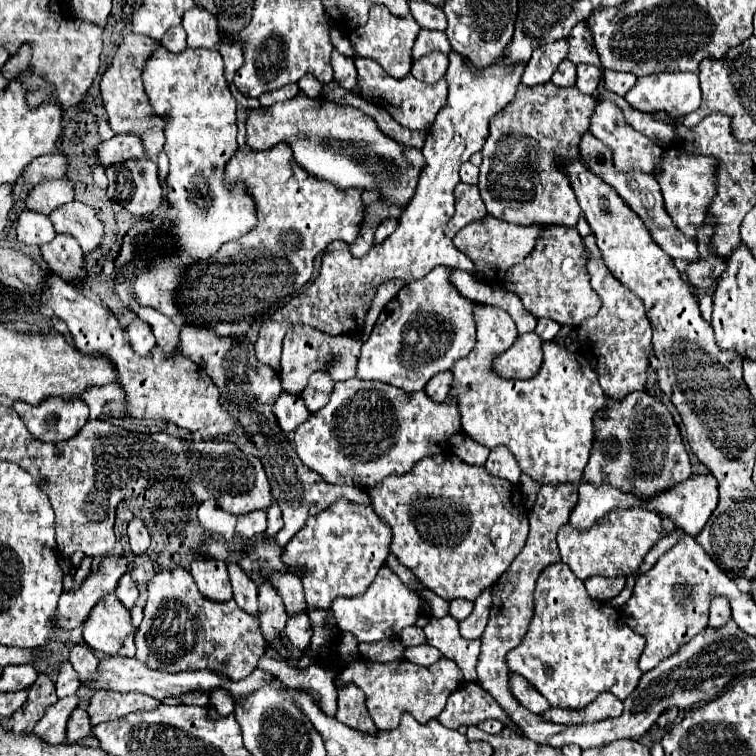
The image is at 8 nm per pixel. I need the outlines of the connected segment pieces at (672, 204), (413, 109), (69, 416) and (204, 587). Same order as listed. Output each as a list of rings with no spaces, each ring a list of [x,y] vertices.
[[[675,148],[665,152],[665,158],[663,158],[663,178],[657,178],[657,182],[659,182],[663,198],[665,198],[667,214],[671,216],[673,224],[681,232],[685,232],[689,238],[697,236],[697,230],[703,224],[705,206],[715,196],[713,168],[715,168],[715,160],[713,158],[693,156],[693,154],[675,150]]]
[[[355,58],[357,74],[359,74],[359,92],[367,102],[373,102],[375,106],[385,108],[401,126],[409,130],[427,130],[431,126],[431,118],[439,112],[443,102],[447,102],[447,82],[439,80],[437,84],[427,84],[417,80],[409,74],[407,78],[391,78],[375,60],[367,58]]]
[[[49,398],[39,406],[15,402],[13,408],[27,430],[41,442],[65,442],[73,438],[89,416],[89,408],[81,398]]]
[[[215,558],[195,560],[189,568],[199,592],[213,602],[227,602],[233,598],[227,564]]]

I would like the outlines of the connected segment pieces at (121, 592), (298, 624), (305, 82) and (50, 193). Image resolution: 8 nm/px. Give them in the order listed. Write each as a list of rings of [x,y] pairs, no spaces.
[[[123,574],[123,578],[119,580],[119,586],[117,586],[115,594],[117,594],[117,598],[119,598],[127,608],[131,608],[131,606],[135,604],[139,592],[137,592],[137,586],[135,586],[135,582],[131,580],[129,574]]]
[[[301,612],[301,614],[293,614],[287,618],[287,626],[285,626],[285,636],[289,638],[289,642],[303,650],[307,646],[307,642],[311,640],[311,624],[309,624],[309,616],[307,612]]]
[[[305,74],[297,84],[299,84],[301,92],[305,92],[305,94],[307,94],[307,96],[311,96],[311,98],[313,98],[313,96],[319,96],[319,94],[321,94],[321,90],[323,90],[323,86],[325,86],[325,84],[323,84],[323,82],[319,82],[313,74]]]
[[[67,178],[61,180],[43,180],[27,194],[27,210],[41,212],[49,216],[55,208],[73,200],[73,182]]]

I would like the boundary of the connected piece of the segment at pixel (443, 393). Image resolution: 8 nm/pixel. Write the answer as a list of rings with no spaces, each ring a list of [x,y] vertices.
[[[449,370],[435,374],[435,378],[431,378],[431,382],[427,382],[427,386],[425,386],[425,392],[437,402],[443,402],[449,396],[449,390],[451,390],[451,372]]]

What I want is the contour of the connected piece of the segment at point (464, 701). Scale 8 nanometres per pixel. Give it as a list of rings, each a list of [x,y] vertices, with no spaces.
[[[465,682],[459,690],[455,690],[449,700],[445,710],[437,716],[437,720],[447,726],[447,728],[459,728],[459,726],[471,726],[471,724],[481,724],[483,720],[499,720],[503,722],[509,730],[515,730],[515,734],[523,736],[519,726],[511,722],[507,712],[497,704],[497,700],[483,690],[477,682]]]

